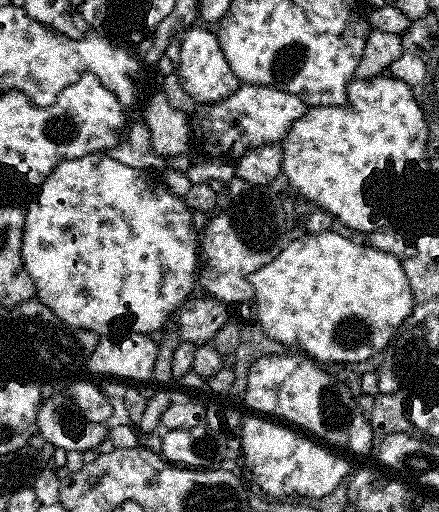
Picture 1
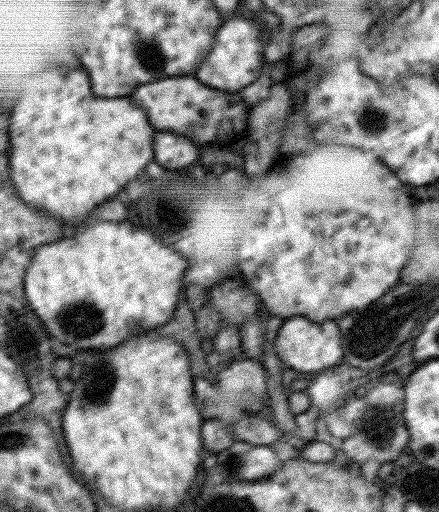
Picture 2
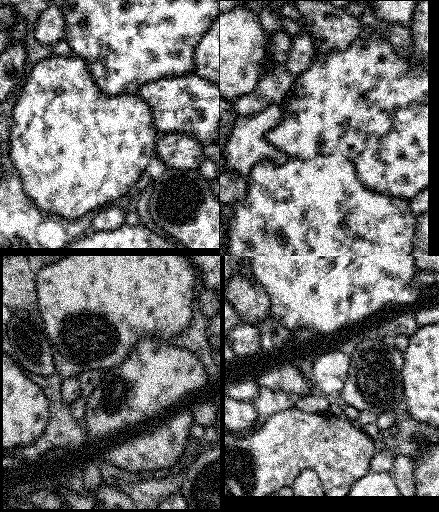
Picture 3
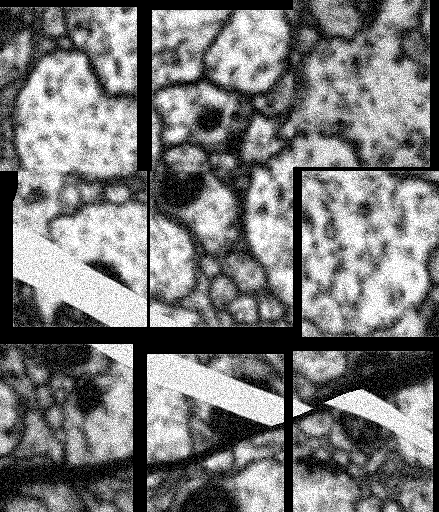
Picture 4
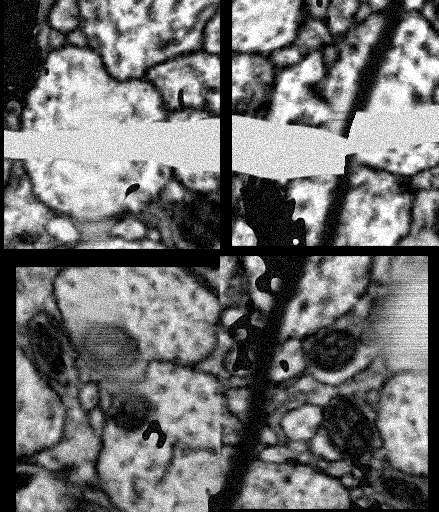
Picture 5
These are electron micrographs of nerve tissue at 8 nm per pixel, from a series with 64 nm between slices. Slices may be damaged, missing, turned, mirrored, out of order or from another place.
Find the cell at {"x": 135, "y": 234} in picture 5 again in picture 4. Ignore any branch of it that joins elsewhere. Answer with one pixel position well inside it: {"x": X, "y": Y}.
{"x": 114, "y": 193}

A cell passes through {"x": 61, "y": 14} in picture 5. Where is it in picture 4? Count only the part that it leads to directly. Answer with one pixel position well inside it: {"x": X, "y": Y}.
{"x": 54, "y": 23}

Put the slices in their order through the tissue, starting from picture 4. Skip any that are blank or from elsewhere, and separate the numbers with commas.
4, 3, 5, 2, 1

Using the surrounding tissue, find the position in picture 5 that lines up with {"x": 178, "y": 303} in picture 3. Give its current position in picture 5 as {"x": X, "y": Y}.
{"x": 203, "y": 329}

